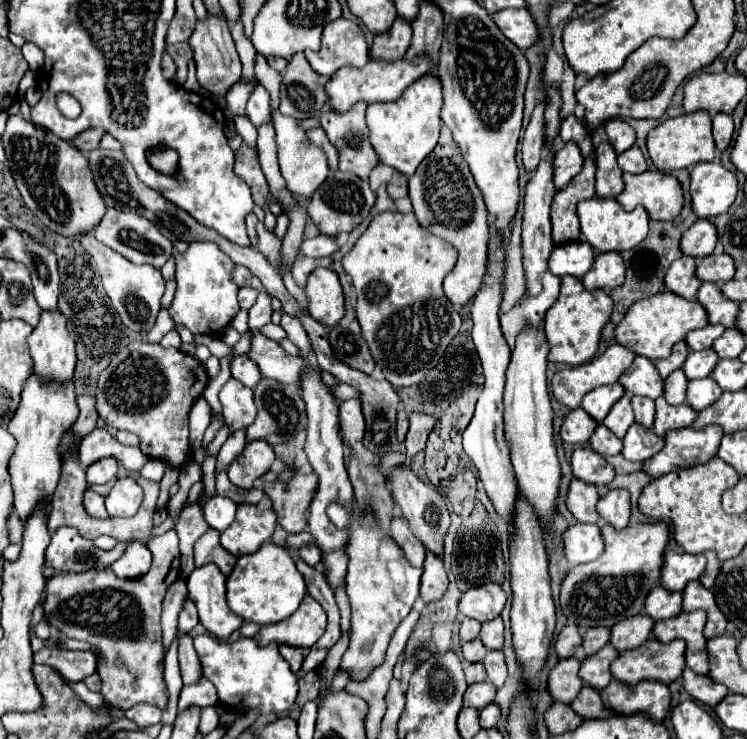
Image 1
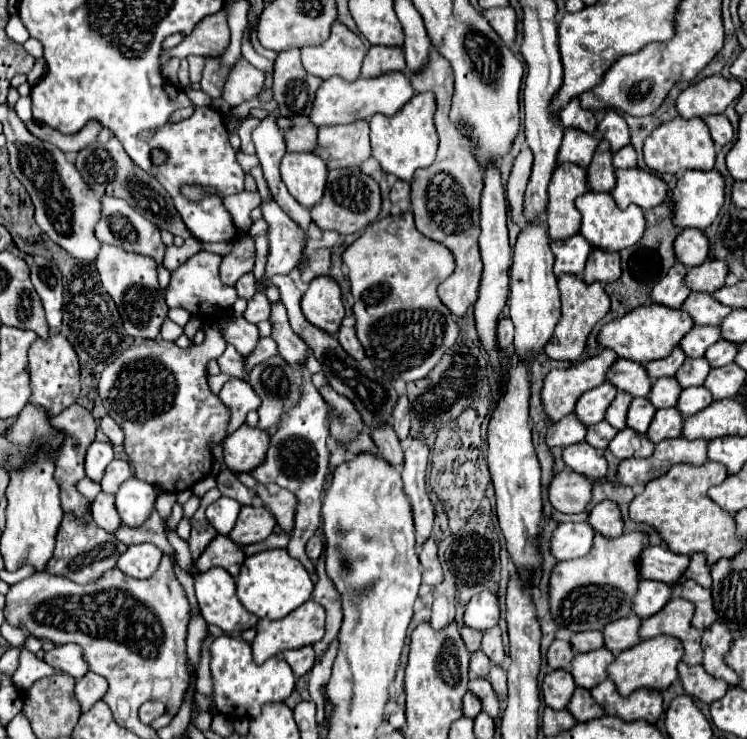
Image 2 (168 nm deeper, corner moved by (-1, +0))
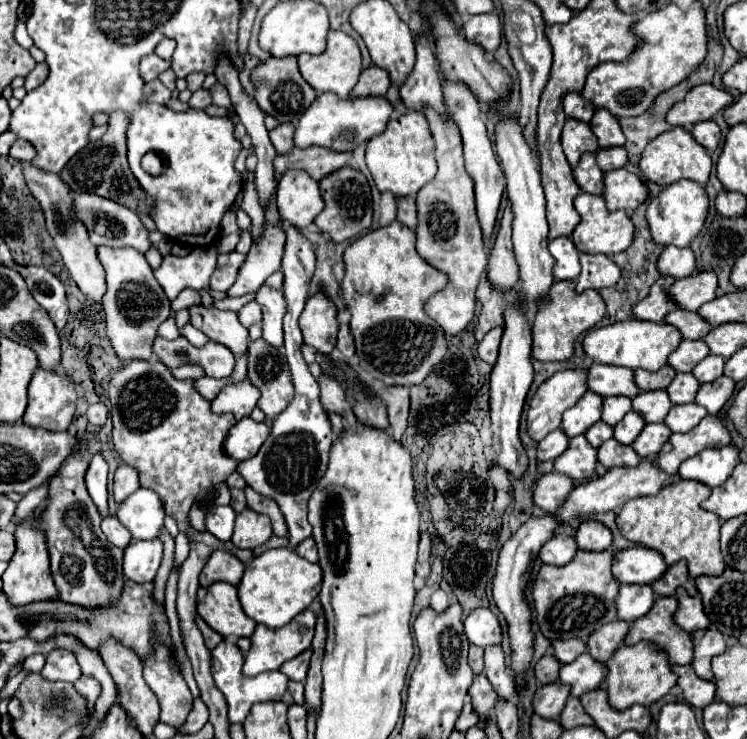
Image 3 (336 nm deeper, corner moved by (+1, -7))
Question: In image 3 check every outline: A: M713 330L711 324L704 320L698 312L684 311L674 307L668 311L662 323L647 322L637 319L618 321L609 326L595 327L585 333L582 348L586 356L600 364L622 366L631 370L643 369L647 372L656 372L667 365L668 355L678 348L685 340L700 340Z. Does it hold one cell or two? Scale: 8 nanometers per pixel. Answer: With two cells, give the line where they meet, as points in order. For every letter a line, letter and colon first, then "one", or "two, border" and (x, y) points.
A: two, border (663, 321), (675, 327), (683, 338)

